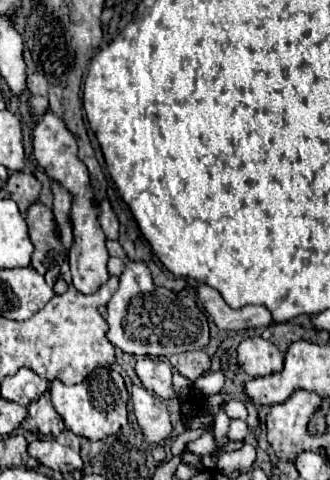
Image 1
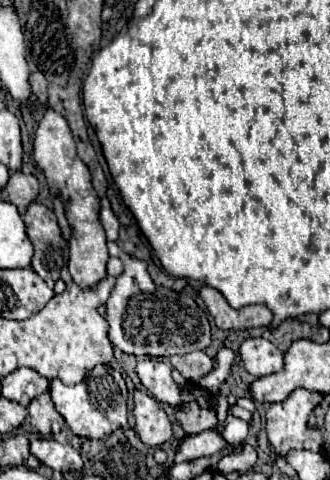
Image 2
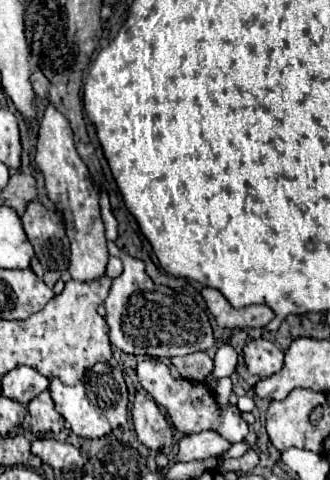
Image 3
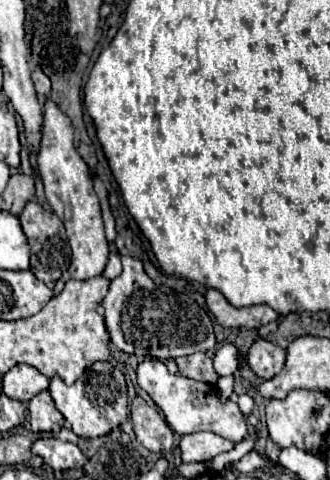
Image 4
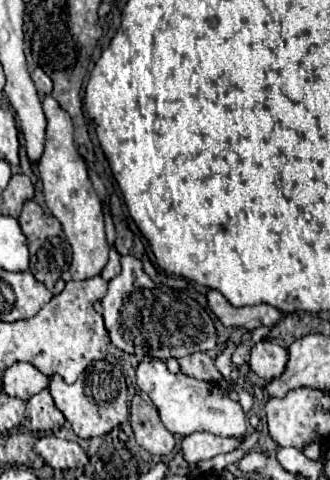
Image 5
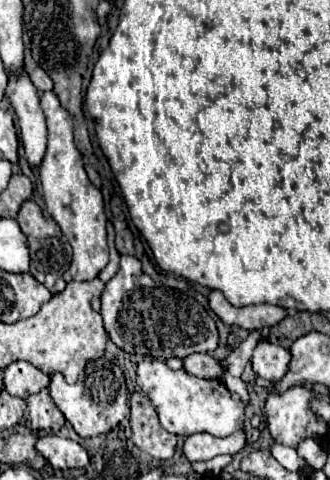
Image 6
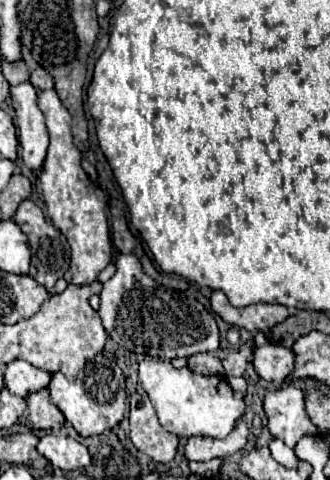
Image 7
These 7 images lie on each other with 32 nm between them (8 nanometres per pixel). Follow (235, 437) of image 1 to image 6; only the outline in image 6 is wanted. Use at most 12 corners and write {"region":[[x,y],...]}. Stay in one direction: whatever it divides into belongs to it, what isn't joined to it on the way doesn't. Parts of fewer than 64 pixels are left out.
{"region":[[146,356],[138,386],[176,436],[226,438],[244,402],[218,378]]}

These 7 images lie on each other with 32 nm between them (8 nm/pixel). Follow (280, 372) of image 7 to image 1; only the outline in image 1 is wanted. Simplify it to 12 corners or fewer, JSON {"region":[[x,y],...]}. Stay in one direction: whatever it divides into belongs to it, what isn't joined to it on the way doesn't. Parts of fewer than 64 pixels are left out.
{"region":[[260,336],[242,340],[236,352],[254,378],[280,372],[282,352]]}

